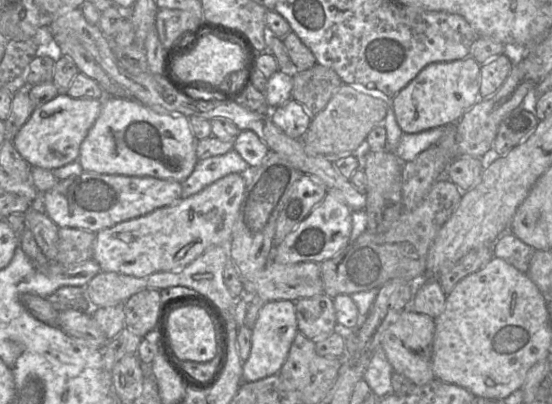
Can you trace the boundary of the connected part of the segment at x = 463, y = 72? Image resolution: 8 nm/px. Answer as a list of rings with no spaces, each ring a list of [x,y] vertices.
[[[472,57],[434,62],[424,67],[392,99],[396,121],[403,133],[419,133],[454,125],[479,99],[481,65]]]

